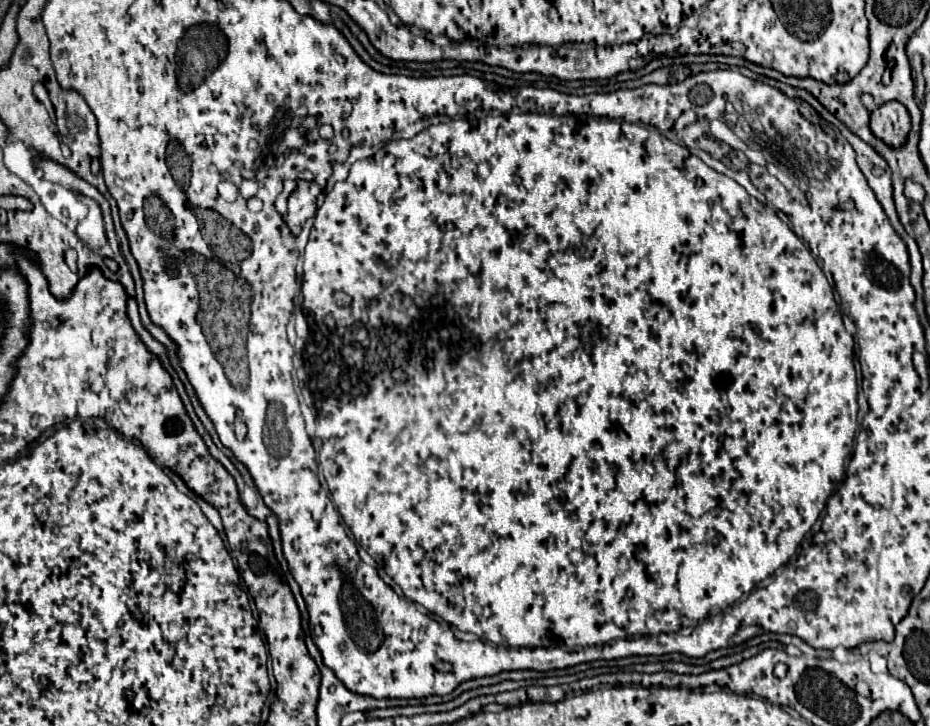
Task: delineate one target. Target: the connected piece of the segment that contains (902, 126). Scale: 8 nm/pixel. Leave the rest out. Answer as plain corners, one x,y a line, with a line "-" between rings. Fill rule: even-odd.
886,102
870,114
870,130
888,146
902,146
910,132
910,114
900,102

